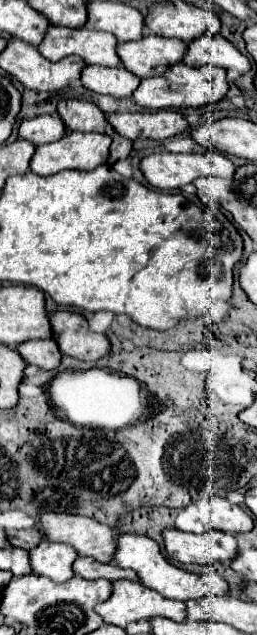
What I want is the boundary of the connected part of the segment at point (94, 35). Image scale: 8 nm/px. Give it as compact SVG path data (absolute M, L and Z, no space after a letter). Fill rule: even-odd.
M49 23L37 49L49 61L59 61L67 55L79 55L87 65L117 67L121 61L115 53L115 45L117 39L111 33L93 31L89 27L69 29Z

